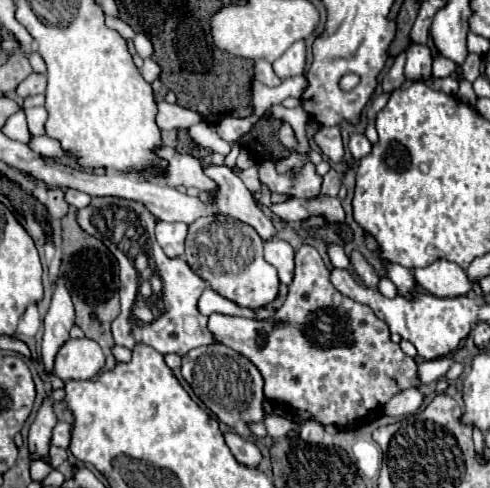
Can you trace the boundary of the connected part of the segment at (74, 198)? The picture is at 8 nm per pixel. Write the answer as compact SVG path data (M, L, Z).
M67 188L65 190L65 202L71 204L71 206L75 206L75 208L83 208L83 206L87 206L91 202L91 196L89 194L83 194L79 190Z

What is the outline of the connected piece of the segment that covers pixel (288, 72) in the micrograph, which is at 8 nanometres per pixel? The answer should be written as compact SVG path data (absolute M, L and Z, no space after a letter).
M303 40L295 42L281 58L277 58L273 62L273 70L281 80L303 74L305 72L305 44L303 44Z

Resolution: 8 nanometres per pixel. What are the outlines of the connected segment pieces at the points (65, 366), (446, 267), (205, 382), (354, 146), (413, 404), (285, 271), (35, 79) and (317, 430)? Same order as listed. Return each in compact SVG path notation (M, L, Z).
M69 338L55 356L53 372L63 382L89 380L103 368L103 364L105 364L105 356L97 342L89 338L81 338L81 340Z
M437 260L425 268L415 268L417 284L435 296L465 296L471 292L467 272L449 260Z
M209 344L189 350L183 356L183 378L189 382L199 400L227 426L237 422L251 424L265 420L265 396L263 396L263 376L257 366L223 344Z
M353 134L349 140L349 150L355 160L361 160L371 154L371 142L363 134Z
M409 388L409 390L395 394L383 406L383 412L387 416L409 416L409 414L415 414L419 410L421 402L423 402L423 394L417 388Z
M277 239L273 241L264 242L264 258L277 268L279 280L289 284L293 280L293 248L291 244Z
M31 74L27 76L19 86L17 86L17 94L21 98L27 98L27 96L35 96L35 94L43 94L45 92L45 86L47 86L47 78L41 76L41 74Z
M307 420L307 422L299 422L297 424L301 440L305 440L307 444L319 444L323 438L323 426L315 420Z

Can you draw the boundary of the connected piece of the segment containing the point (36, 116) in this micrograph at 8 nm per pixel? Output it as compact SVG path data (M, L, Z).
M43 106L39 108L27 108L27 124L29 124L29 132L33 136L41 136L45 134L45 120L47 120L47 110Z

